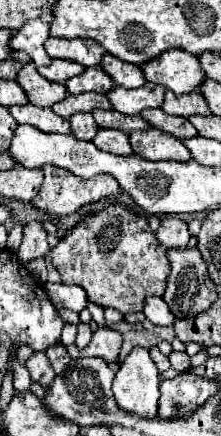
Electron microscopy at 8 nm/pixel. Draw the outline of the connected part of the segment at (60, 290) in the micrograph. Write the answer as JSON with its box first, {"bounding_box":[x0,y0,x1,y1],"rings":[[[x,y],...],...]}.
{"bounding_box":[44,282,88,312],"rings":[[[46,282],[44,290],[46,290],[46,294],[48,294],[48,298],[54,306],[64,306],[64,308],[70,308],[74,312],[80,312],[88,304],[86,292],[80,286],[66,286],[66,284]]]}

